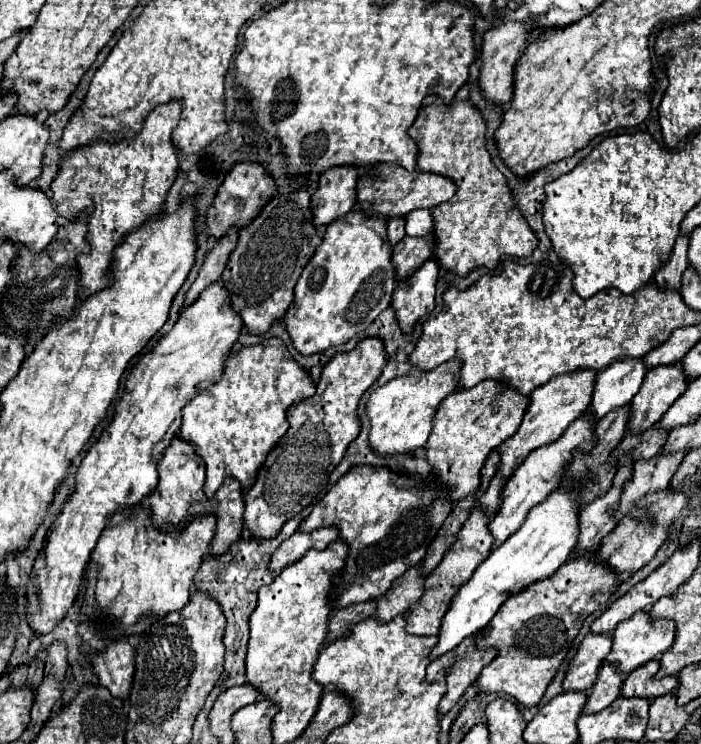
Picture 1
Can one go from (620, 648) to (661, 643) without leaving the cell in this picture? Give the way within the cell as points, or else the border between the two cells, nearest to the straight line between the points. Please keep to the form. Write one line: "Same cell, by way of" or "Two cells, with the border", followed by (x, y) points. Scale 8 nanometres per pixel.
Same cell, by way of (640, 645)

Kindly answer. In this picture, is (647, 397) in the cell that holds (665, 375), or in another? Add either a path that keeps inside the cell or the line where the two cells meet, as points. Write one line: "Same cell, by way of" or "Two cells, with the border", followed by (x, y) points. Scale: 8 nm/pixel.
Same cell, by way of (647, 396)

